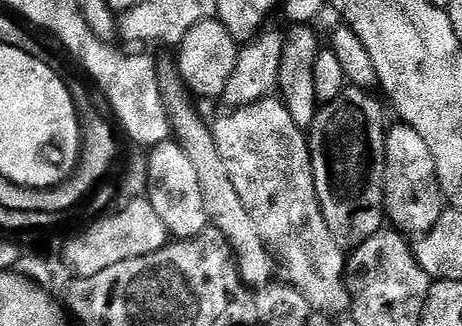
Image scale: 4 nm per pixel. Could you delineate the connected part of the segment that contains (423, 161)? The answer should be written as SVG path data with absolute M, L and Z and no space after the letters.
M396 123L387 130L386 171L384 172L384 211L387 220L405 235L419 235L430 231L438 223L446 202L440 192L434 155L426 147L426 139L409 125Z

